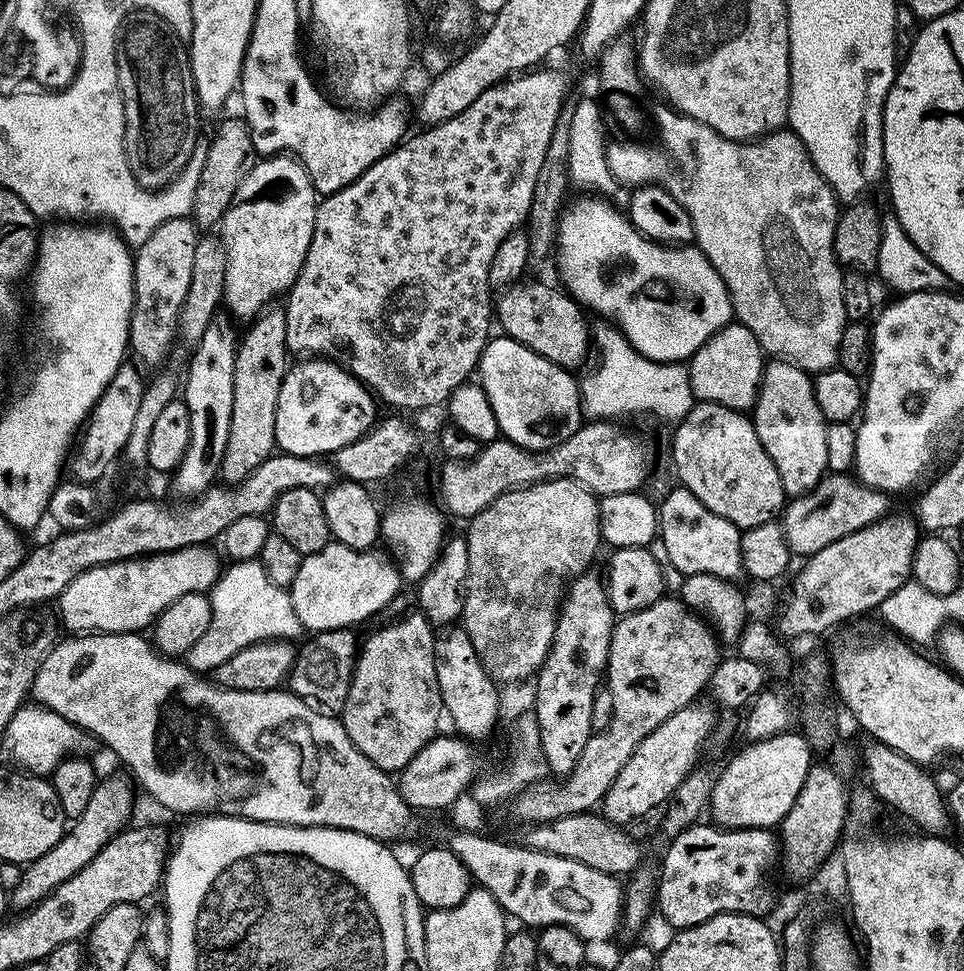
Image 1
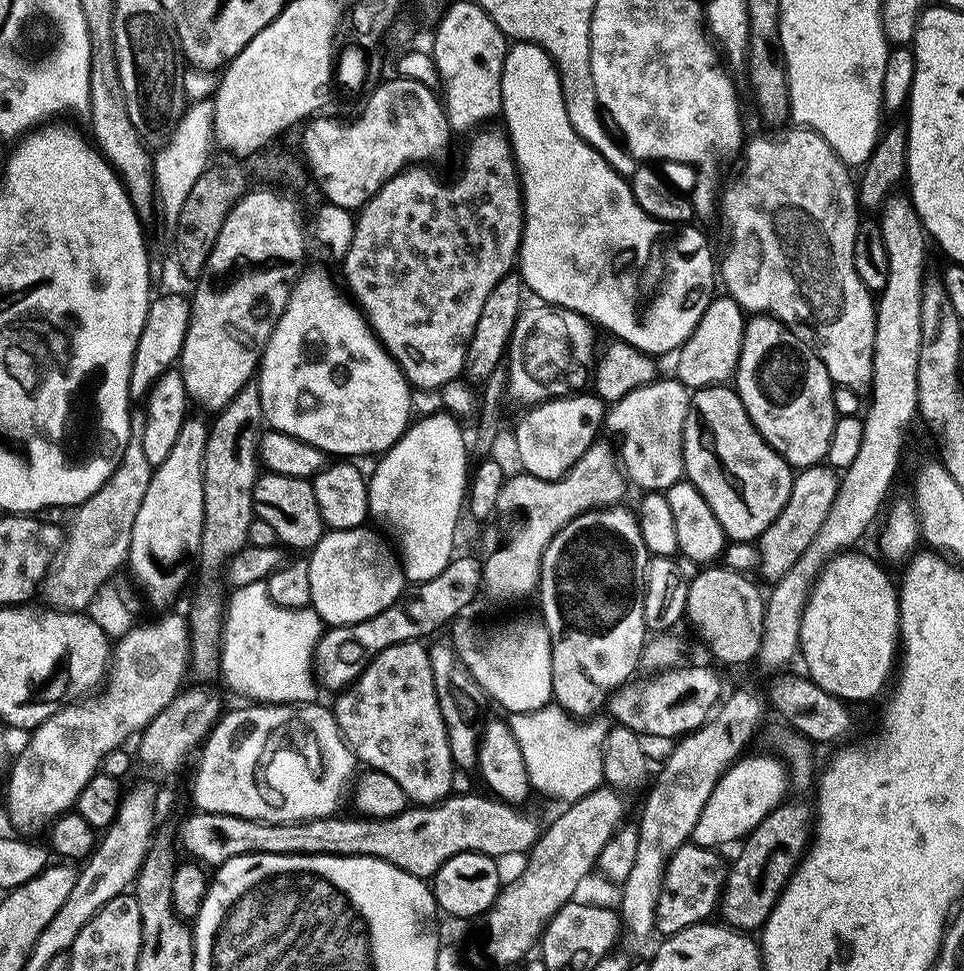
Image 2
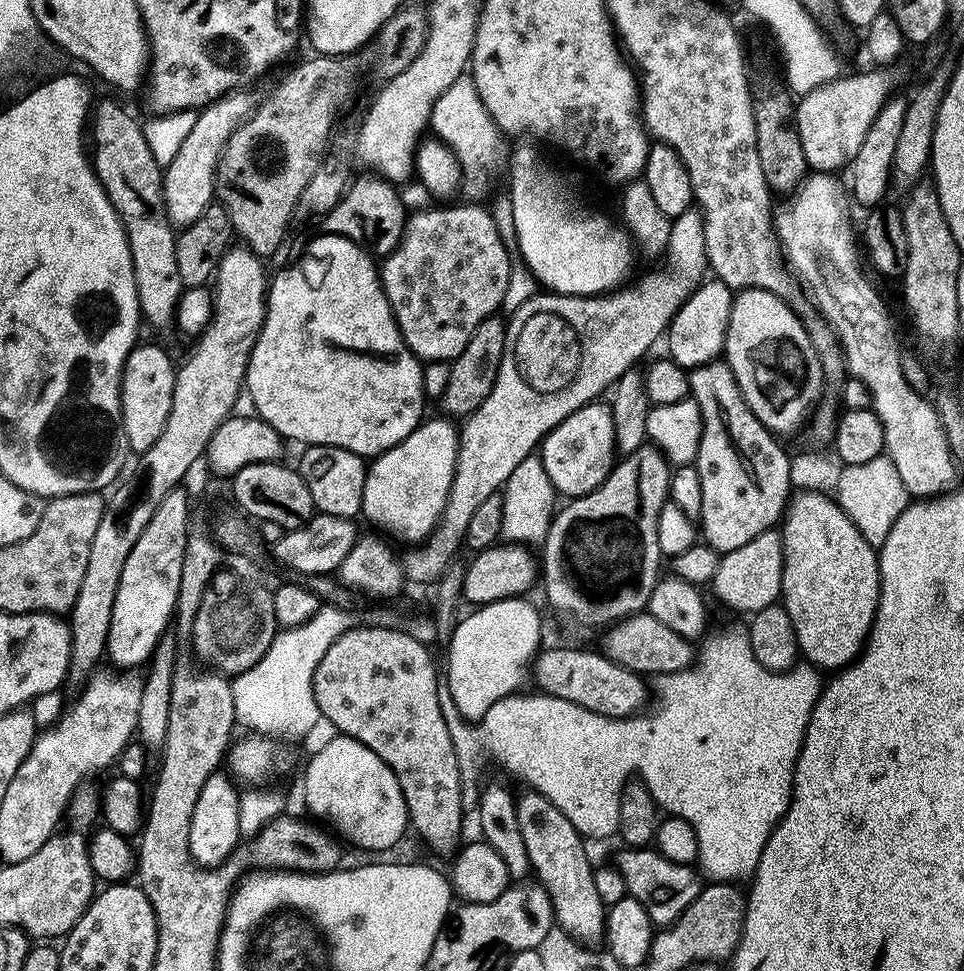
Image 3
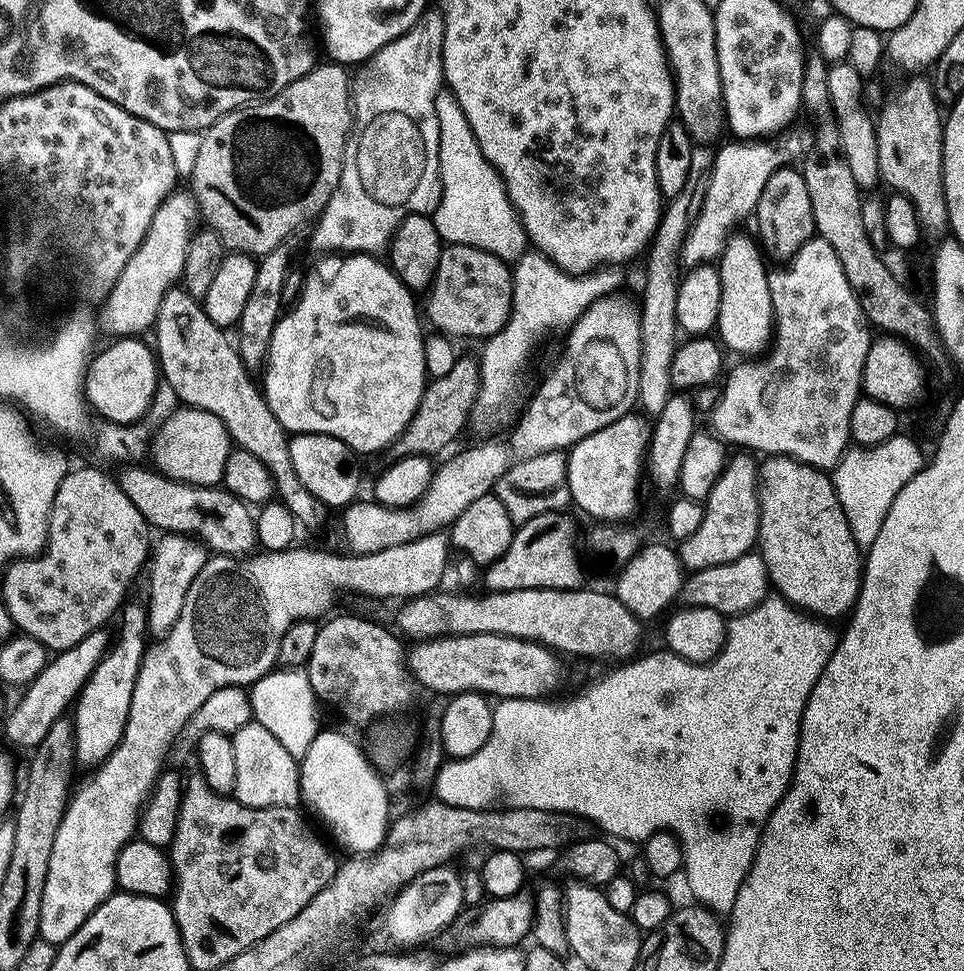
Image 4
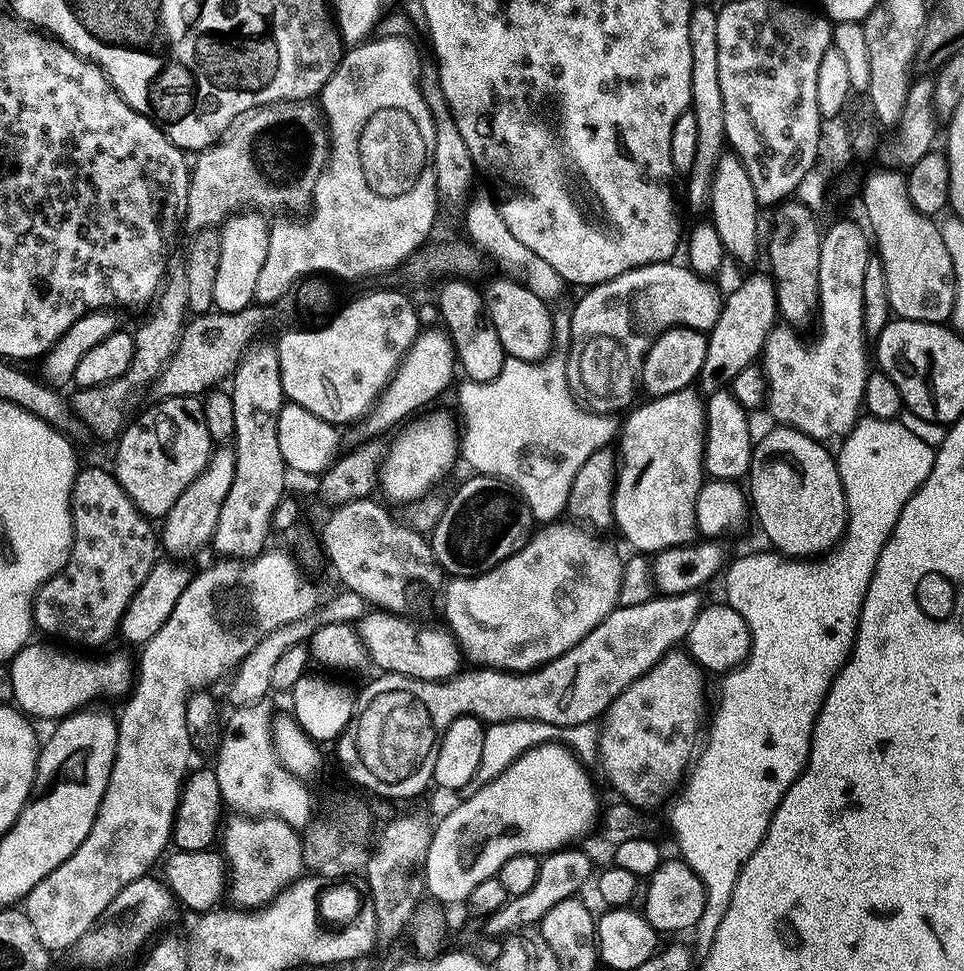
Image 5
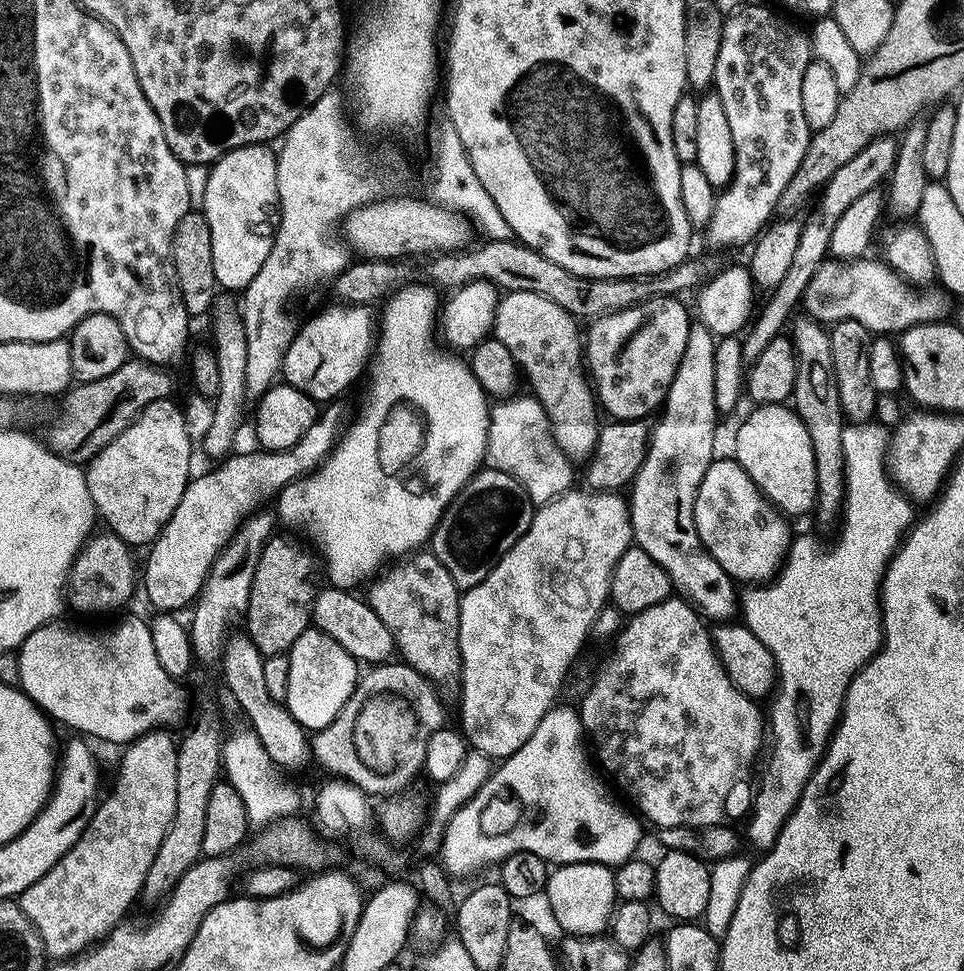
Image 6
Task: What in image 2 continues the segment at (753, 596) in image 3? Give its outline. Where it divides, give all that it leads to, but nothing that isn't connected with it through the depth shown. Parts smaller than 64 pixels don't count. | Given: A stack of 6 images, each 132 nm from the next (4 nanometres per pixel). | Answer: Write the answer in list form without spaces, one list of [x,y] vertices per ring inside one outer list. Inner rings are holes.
[[[823,463],[815,464],[813,468],[802,468],[795,473],[792,482],[792,493],[782,506],[778,518],[770,522],[768,529],[760,535],[758,541],[758,572],[775,582],[782,579],[786,570],[802,558],[806,546],[814,542],[814,538],[822,530],[822,522],[826,522],[826,514],[830,514],[830,506],[834,506],[836,492],[840,489],[837,473]]]

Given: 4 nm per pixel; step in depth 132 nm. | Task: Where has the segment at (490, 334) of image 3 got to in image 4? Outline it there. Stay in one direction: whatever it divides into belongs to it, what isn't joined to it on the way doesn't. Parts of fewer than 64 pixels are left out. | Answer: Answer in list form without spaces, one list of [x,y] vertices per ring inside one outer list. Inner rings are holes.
[[[457,355],[454,367],[437,380],[427,381],[418,410],[414,418],[402,430],[402,434],[392,443],[390,452],[393,457],[425,456],[434,457],[435,452],[448,448],[464,432],[468,419],[473,419],[476,411],[476,399],[480,393],[480,361],[475,355]]]

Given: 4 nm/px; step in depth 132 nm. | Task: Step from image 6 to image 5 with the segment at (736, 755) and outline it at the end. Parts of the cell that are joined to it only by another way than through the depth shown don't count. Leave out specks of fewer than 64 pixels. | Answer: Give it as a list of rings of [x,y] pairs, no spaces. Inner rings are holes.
[[[671,650],[649,672],[626,686],[626,690],[622,690],[622,694],[618,694],[614,702],[610,702],[598,724],[596,751],[604,776],[612,783],[612,788],[620,795],[617,797],[621,801],[641,810],[653,810],[652,808],[658,807],[664,799],[667,801],[677,791],[693,763],[694,753],[706,724],[704,677],[705,673],[687,651]]]

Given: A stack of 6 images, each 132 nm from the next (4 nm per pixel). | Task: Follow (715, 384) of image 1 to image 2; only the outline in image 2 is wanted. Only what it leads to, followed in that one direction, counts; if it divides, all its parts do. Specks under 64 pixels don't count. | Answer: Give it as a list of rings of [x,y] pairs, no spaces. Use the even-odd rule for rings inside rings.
[[[727,294],[717,295],[706,306],[706,314],[694,326],[694,334],[675,353],[675,379],[685,384],[689,390],[709,388],[711,384],[727,385],[735,377],[738,358],[742,350],[742,334],[746,323],[746,313]]]

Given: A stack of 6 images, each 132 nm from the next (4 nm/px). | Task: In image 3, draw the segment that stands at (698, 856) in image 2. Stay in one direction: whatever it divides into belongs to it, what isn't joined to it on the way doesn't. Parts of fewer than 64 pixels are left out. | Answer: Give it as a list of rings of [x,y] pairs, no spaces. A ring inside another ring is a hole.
[[[648,846],[642,848],[625,847],[623,851],[617,854],[614,866],[626,882],[628,895],[642,904],[653,925],[667,926],[672,924],[682,914],[682,910],[686,910],[686,906],[690,906],[690,902],[694,902],[694,898],[698,898],[702,880],[695,867],[670,862],[661,852]]]

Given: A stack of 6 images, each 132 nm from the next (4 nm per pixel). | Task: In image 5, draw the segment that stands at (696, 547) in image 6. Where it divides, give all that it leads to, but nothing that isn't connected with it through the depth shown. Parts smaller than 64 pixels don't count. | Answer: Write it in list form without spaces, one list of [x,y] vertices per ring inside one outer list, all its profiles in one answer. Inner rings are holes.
[[[687,387],[647,402],[649,404],[637,403],[623,417],[620,425],[616,488],[612,491],[612,519],[615,527],[620,527],[621,534],[636,547],[633,549],[637,553],[655,554],[667,548],[677,548],[679,544],[691,544],[698,536],[696,499],[700,485],[706,480],[703,466],[704,400],[691,387]]]

